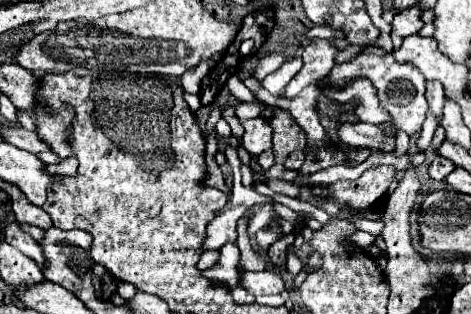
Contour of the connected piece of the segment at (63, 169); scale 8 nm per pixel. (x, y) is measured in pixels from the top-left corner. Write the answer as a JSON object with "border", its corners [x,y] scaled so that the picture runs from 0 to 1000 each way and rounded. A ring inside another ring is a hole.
{"border":[[[142,503],[142,510],[134,510],[134,516],[123,522],[98,525],[93,541],[108,557],[146,561],[146,554],[159,554],[159,548],[163,548],[159,535],[163,535],[159,510],[155,510],[155,503]]]}

